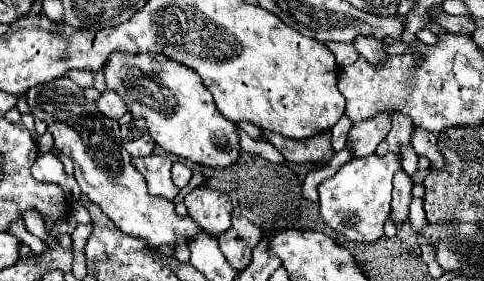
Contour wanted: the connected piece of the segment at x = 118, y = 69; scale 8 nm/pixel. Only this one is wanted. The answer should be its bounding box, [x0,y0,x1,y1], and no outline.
[105,54,241,168]

